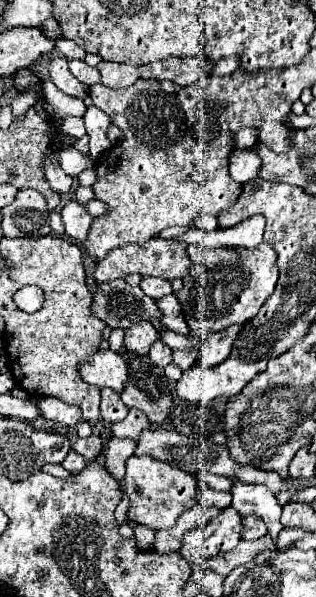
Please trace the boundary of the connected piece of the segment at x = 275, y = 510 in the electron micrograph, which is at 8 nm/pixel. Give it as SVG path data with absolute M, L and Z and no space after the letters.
M231 480L231 496L233 502L231 506L241 514L241 516L259 516L273 538L277 538L279 530L283 528L279 522L281 516L281 504L277 502L275 494L265 486L265 484L241 484L241 480Z

